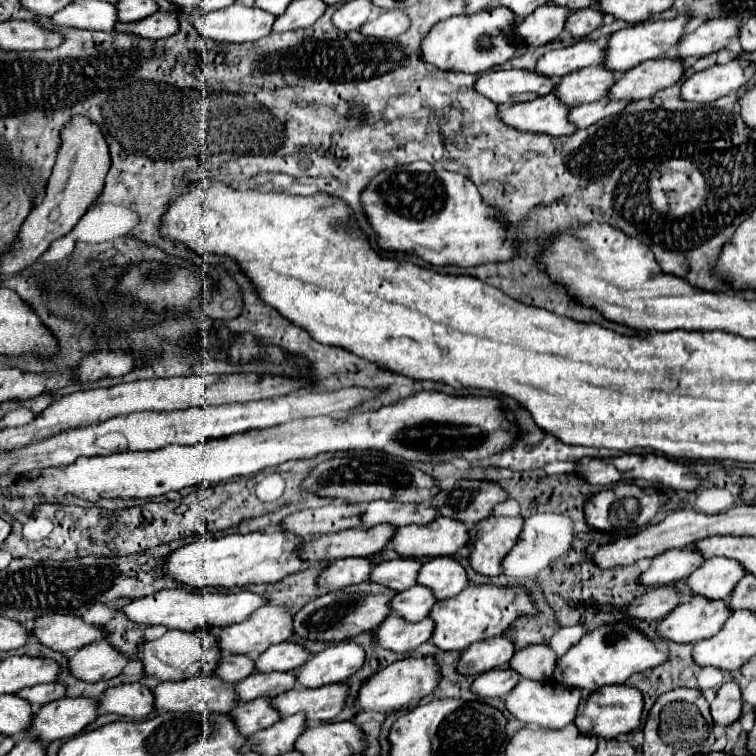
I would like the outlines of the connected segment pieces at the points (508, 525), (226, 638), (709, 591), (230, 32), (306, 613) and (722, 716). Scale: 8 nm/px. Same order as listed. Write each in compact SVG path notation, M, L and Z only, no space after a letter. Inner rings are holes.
M489 516L475 526L469 540L469 564L487 576L503 572L503 558L511 552L511 546L519 540L523 530L523 518L513 516Z
M263 606L245 622L227 626L219 632L219 648L231 654L247 654L257 658L269 646L285 642L293 636L293 612L289 606Z
M709 558L687 578L687 584L693 588L693 592L709 600L727 602L727 598L731 598L731 590L745 574L747 572L743 570L743 566L739 566L739 562L735 560Z
M239 2L223 8L223 10L215 10L215 12L207 12L203 16L199 16L193 24L195 28L201 32L201 36L217 40L217 42L231 42L231 44L243 44L243 42L255 42L261 40L263 36L273 32L273 22L275 16L267 14L267 10L259 10L259 8L247 8L241 6Z
M363 582L355 586L347 586L343 590L327 592L295 614L295 634L309 640L323 642L343 642L361 632L377 628L391 614L391 598L395 598L395 590L389 586L379 586L373 582Z
M725 682L717 690L717 698L711 702L711 714L715 724L729 726L741 716L743 708L743 698L741 698L741 688L737 682Z

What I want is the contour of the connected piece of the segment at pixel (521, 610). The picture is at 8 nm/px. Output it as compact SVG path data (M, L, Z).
M467 586L459 596L449 598L449 600L439 600L429 618L435 620L435 632L433 632L433 642L439 650L451 652L451 650L465 650L471 646L471 642L479 642L483 638L493 638L501 636L507 626L515 622L519 616L533 618L537 614L537 604L535 600L527 594L523 586L511 588L511 586Z

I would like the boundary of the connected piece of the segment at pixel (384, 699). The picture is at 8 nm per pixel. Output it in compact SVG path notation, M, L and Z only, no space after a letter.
M409 656L403 660L393 662L391 666L379 670L375 676L367 678L363 684L363 690L359 690L357 696L357 708L361 712L365 710L379 710L379 712L397 712L403 708L417 706L421 698L431 694L435 686L439 684L439 666L435 666L435 658L427 656Z

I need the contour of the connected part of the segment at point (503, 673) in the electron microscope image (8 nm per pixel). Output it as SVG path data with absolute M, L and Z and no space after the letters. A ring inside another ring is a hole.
M499 666L495 670L489 670L487 674L479 674L471 686L471 690L481 698L493 698L493 696L507 696L509 690L513 690L519 682L519 674L511 672L509 666Z

